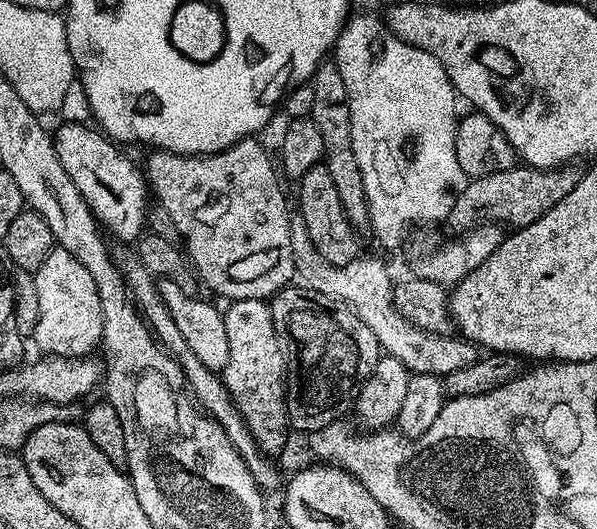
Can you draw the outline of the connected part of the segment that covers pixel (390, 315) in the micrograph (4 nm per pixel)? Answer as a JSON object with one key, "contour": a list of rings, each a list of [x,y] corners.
{"contour":[[[298,216],[291,219],[289,238],[293,248],[293,264],[298,285],[342,302],[366,324],[369,332],[373,332],[373,336],[377,336],[380,351],[388,358],[401,360],[401,364],[411,374],[432,374],[444,379],[449,376],[449,372],[469,368],[476,362],[477,347],[468,338],[456,336],[454,333],[430,334],[407,323],[395,306],[393,278],[387,275],[381,259],[360,256],[344,266],[329,264],[309,240],[305,224]]]}

